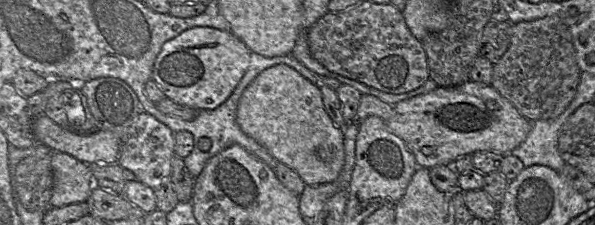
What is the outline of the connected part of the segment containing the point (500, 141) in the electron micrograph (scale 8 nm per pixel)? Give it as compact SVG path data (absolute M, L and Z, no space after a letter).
M467 81L454 87L438 86L429 93L400 101L393 108L393 116L386 121L388 129L404 141L414 154L416 162L425 168L449 165L459 156L474 154L477 151L511 154L512 150L525 141L532 129L532 122L494 87L474 81Z

